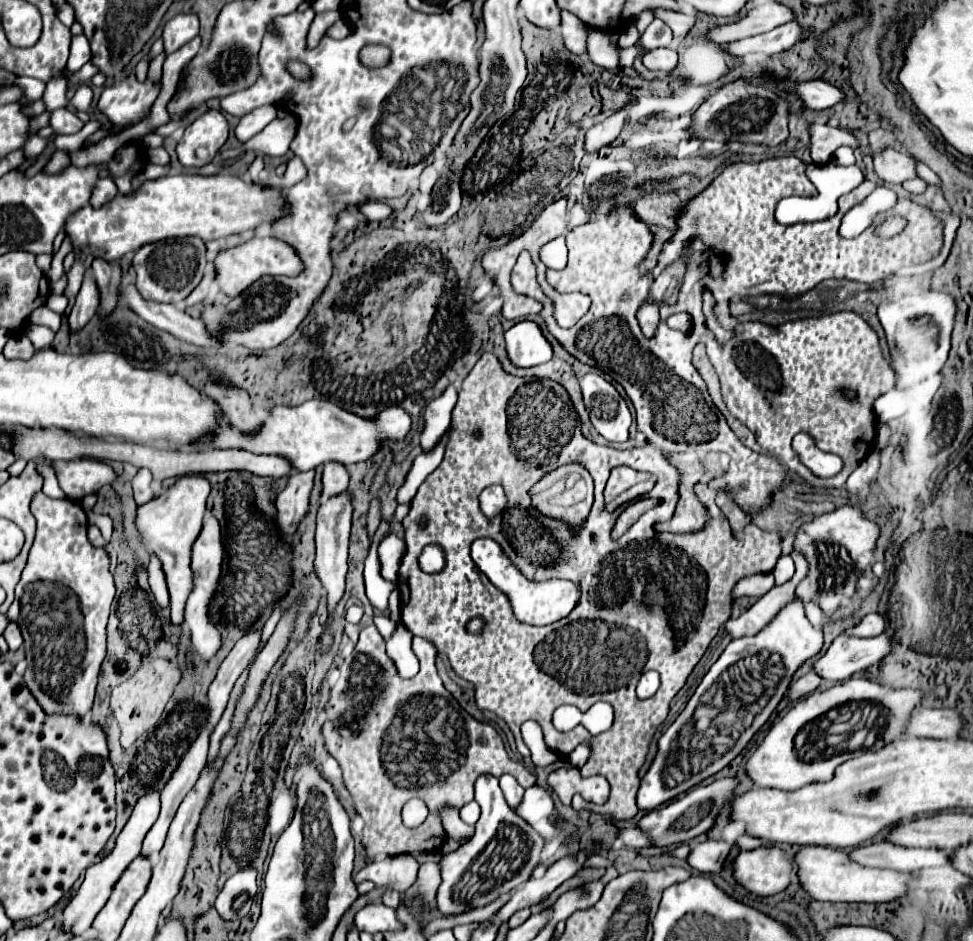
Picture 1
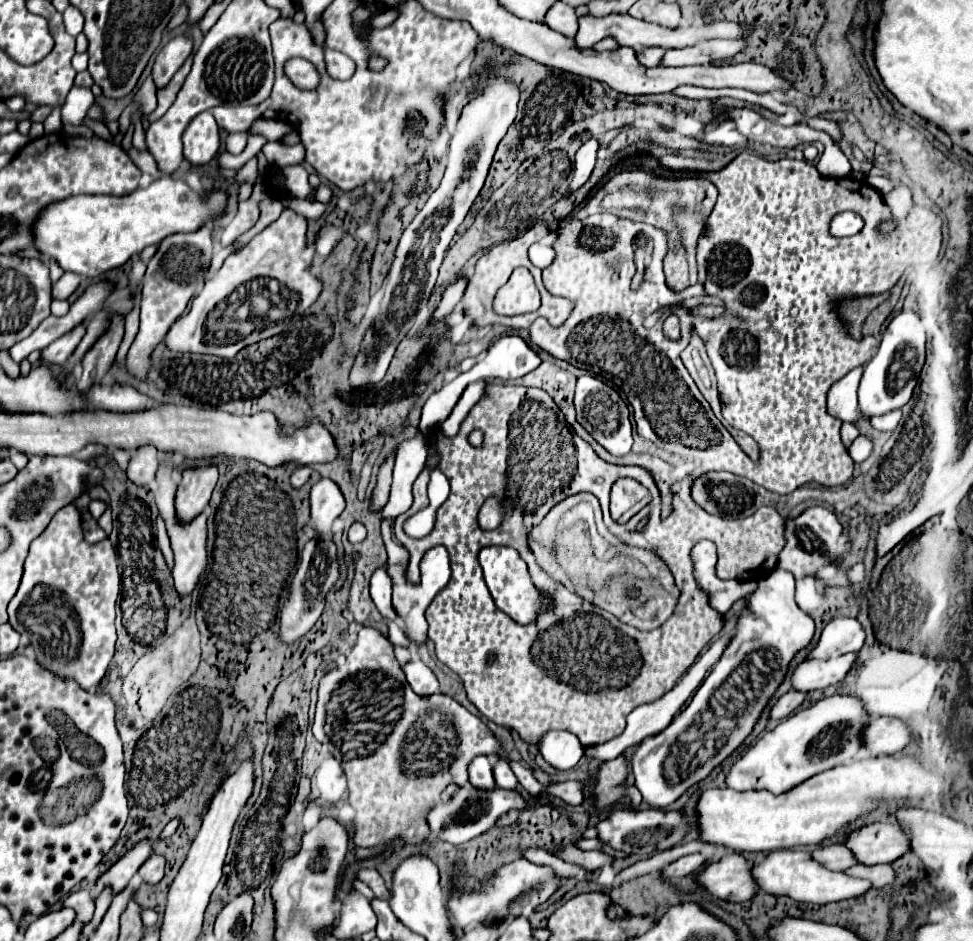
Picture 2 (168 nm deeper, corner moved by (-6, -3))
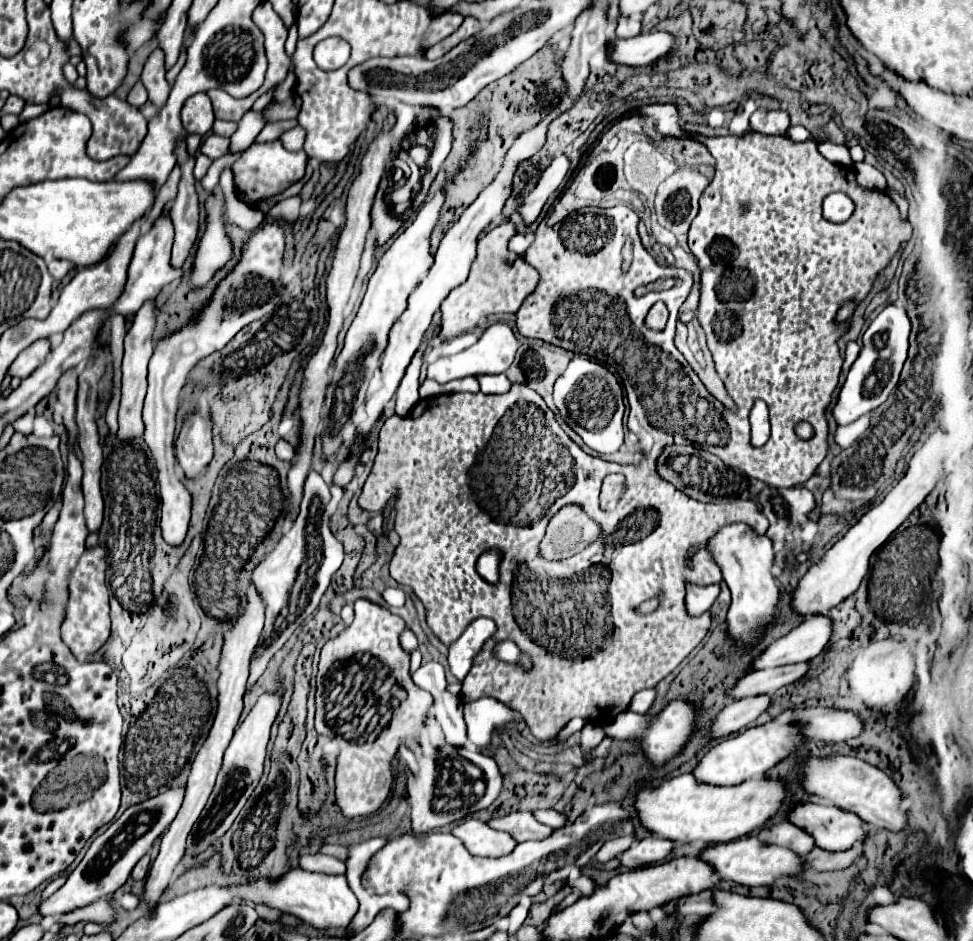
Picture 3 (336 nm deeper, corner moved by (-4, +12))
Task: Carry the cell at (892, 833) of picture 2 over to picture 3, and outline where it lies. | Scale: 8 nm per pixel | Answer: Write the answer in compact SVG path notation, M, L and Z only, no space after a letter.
M798 803L788 809L786 819L812 835L816 847L826 851L846 851L866 835L862 821L854 813L836 809L834 805Z

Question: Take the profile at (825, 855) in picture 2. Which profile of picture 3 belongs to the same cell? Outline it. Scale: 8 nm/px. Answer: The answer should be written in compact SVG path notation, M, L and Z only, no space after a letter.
M780 821L780 823L772 823L768 825L766 829L760 829L756 833L756 837L762 841L762 843L768 843L768 845L782 845L798 855L804 855L808 851L814 849L814 839L802 831L800 827L788 823L788 821Z

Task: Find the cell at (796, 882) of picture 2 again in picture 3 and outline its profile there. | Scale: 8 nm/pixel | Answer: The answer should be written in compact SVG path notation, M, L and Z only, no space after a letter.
M754 835L740 837L738 841L728 841L722 845L710 845L698 857L708 865L712 865L720 879L728 879L748 887L772 885L780 875L800 875L800 871L804 869L800 855L778 845L766 845L758 841Z

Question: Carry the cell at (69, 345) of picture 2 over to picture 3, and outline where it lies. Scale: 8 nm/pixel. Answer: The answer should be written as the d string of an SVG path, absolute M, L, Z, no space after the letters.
M40 339L38 343L30 345L28 349L24 349L18 355L18 359L10 365L10 369L8 369L6 375L26 379L30 373L34 373L34 369L38 369L44 363L48 351L50 351L50 341L48 339Z

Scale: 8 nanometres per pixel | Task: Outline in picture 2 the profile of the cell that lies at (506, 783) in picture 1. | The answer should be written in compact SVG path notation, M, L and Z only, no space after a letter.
M493 756L493 758L496 761L494 762L494 778L496 778L496 784L500 788L512 788L512 790L516 790L518 788L518 780L508 762L498 758L498 756Z

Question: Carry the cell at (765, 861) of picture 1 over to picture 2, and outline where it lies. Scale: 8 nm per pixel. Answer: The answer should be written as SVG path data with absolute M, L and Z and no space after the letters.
M730 854L714 864L708 864L698 874L698 882L716 898L746 902L758 894L756 880L752 880L752 864L756 862Z

